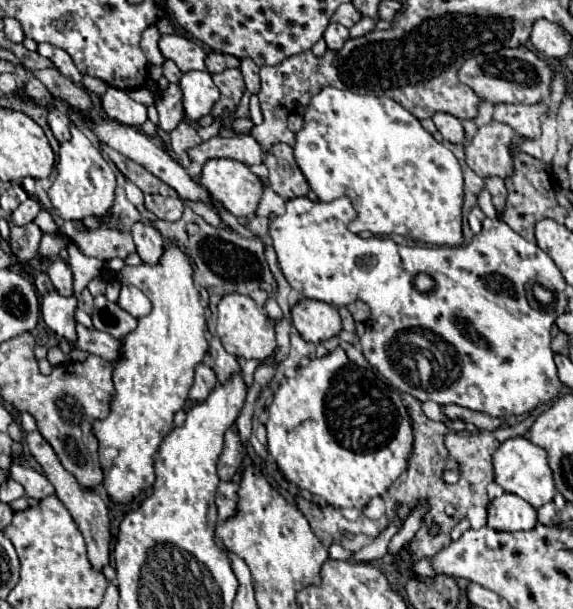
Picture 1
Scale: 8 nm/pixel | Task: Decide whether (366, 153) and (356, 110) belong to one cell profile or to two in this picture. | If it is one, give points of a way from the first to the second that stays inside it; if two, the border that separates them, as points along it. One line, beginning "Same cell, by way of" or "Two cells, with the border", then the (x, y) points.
Same cell, by way of (360, 136)

